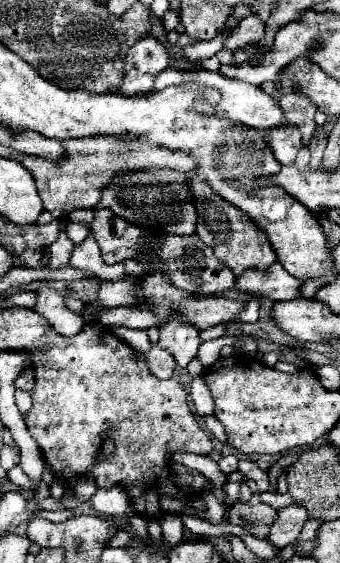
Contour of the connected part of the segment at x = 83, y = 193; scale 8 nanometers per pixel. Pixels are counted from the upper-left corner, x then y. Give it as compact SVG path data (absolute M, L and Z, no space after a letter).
M84 137L76 141L78 149L72 147L72 143L64 143L68 149L68 155L60 161L46 161L42 157L30 157L30 155L16 155L18 161L32 173L38 193L44 201L44 209L54 219L68 217L74 209L92 209L92 205L98 203L102 187L114 179L120 171L134 171L148 165L156 167L170 167L182 173L194 171L194 159L182 151L170 151L164 147L154 147L150 143L138 141L120 141L112 137Z

